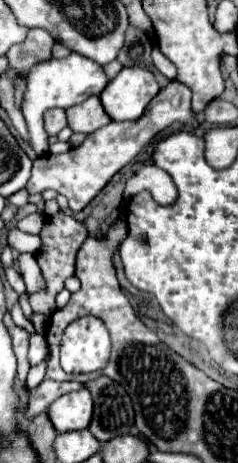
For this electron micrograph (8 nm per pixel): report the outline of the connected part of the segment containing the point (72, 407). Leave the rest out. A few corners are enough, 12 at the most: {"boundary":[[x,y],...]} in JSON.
{"boundary":[[86,388],[64,394],[48,408],[58,432],[84,430],[92,420]]}

